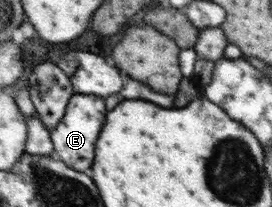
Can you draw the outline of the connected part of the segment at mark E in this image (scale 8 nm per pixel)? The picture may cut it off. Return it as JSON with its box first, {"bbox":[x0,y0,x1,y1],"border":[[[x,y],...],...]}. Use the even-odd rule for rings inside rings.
{"bbox":[51,94,106,170],"border":[[[75,94],[68,104],[68,112],[64,120],[58,124],[56,130],[51,131],[51,137],[55,144],[53,157],[62,162],[68,162],[68,166],[74,170],[88,170],[94,164],[94,152],[96,152],[96,142],[100,136],[100,130],[106,122],[106,100],[98,96],[88,96],[88,94]]]}

